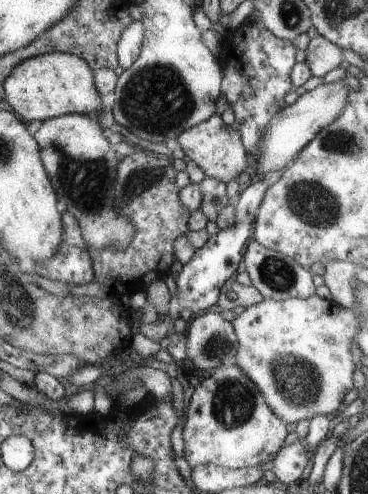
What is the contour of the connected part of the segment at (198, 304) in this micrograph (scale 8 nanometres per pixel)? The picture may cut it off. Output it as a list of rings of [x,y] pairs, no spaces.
[[[279,172],[270,173],[242,187],[241,193],[233,203],[236,208],[234,226],[227,230],[220,230],[218,234],[210,235],[208,242],[196,250],[193,258],[182,266],[180,273],[176,274],[177,293],[172,295],[168,302],[168,318],[178,320],[185,309],[206,310],[217,304],[220,290],[226,282],[236,276],[240,261],[243,260],[244,250],[248,248],[248,242],[252,240],[252,225],[255,222],[258,208],[262,205],[266,192],[280,179],[280,176]]]

